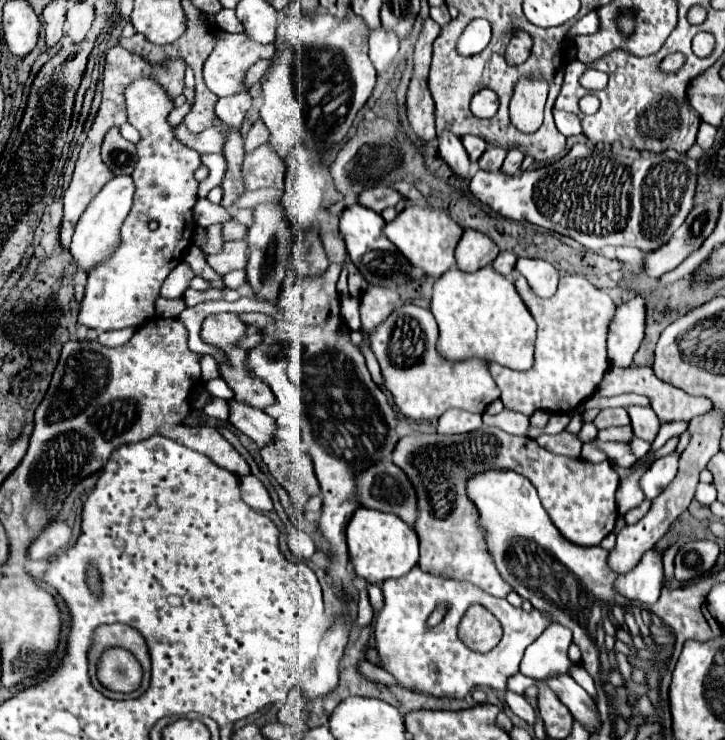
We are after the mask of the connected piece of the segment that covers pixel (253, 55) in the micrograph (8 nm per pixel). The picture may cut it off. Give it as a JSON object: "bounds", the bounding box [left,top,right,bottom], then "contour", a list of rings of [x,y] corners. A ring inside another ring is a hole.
{"bounds":[205,31,275,97],"contour":[[[217,31],[217,43],[213,53],[209,55],[209,59],[205,61],[205,83],[207,87],[217,95],[217,97],[227,97],[241,92],[244,89],[244,81],[247,69],[263,59],[263,57],[273,57],[275,55],[275,47],[273,45],[261,45],[251,41],[247,35],[243,33],[227,33],[227,31]]]}

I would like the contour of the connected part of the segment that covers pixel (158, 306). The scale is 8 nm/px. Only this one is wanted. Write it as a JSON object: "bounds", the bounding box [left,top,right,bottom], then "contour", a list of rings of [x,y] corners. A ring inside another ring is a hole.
{"bounds":[155,297,185,317],"contour":[[[185,297],[179,299],[155,299],[155,311],[159,317],[179,317],[179,313],[185,309]]]}

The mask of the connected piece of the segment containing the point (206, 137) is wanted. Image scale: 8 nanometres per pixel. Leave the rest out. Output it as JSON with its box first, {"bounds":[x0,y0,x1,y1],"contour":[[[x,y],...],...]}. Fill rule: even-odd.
{"bounds":[177,123,223,153],"contour":[[[181,123],[179,129],[177,129],[177,137],[183,139],[185,143],[189,143],[189,147],[193,147],[193,149],[199,151],[199,153],[221,153],[221,145],[223,145],[221,139],[223,139],[223,135],[217,133],[213,127],[211,127],[211,129],[205,129],[205,131],[199,133],[199,137],[197,137],[197,135],[191,135],[191,133],[185,129],[185,125]]]}

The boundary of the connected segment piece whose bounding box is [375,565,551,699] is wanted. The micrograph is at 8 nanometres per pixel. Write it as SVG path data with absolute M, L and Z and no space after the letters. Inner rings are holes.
M417 565L399 579L383 581L381 591L383 607L375 619L375 649L381 657L383 669L395 677L399 687L431 693L435 697L463 699L473 687L479 685L503 691L507 679L519 673L519 663L527 645L531 645L545 631L545 627L551 625L549 613L539 609L531 609L531 613L527 613L513 607L507 599L487 595L483 589L467 581L435 577L421 571ZM439 603L447 603L449 611L437 627L429 627L427 619ZM473 603L487 607L503 625L503 641L489 653L475 653L457 637L457 625Z

